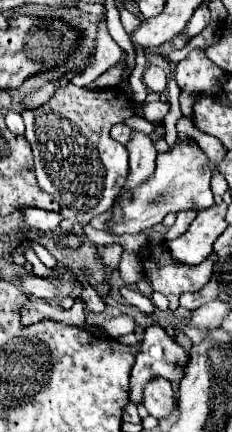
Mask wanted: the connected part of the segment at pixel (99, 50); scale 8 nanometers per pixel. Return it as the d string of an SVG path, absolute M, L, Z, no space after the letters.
M106 18L100 20L98 24L98 38L96 38L96 54L94 54L94 62L92 66L88 66L82 74L78 74L76 78L72 78L74 84L78 86L88 86L92 84L98 76L102 76L108 68L116 66L124 56L124 50L110 38L108 30L106 30Z

